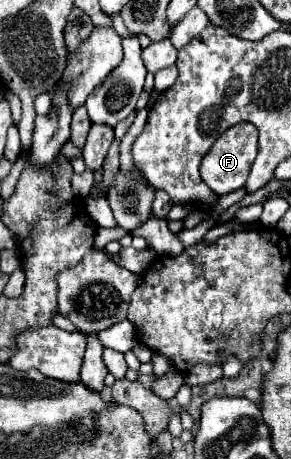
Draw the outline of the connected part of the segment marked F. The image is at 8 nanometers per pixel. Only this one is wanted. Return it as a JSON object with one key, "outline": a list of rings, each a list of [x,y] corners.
{"outline":[[[240,123],[224,131],[212,145],[212,149],[206,153],[200,165],[200,169],[204,169],[204,183],[218,195],[226,195],[244,187],[246,177],[250,173],[250,163],[252,159],[256,159],[256,149],[258,149],[258,133],[252,123]]]}

